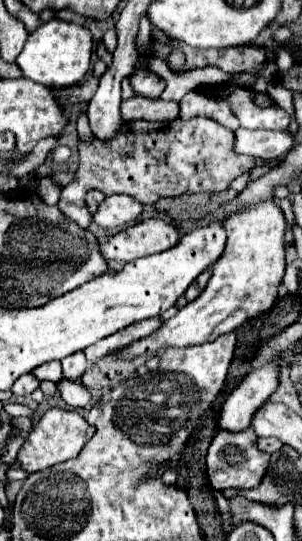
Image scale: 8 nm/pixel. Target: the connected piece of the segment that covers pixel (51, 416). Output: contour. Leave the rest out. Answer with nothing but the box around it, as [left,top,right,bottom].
[18,409,94,473]

